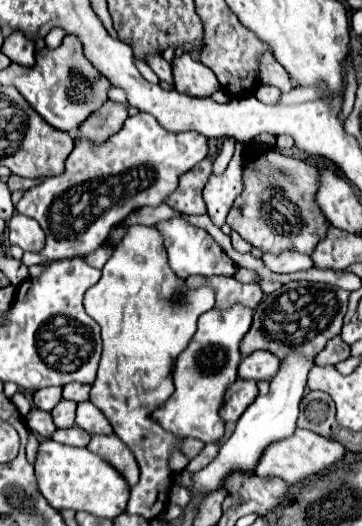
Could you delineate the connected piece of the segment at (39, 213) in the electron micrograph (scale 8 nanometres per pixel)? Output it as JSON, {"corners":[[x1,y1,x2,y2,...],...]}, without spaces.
{"corners":[[138,112,136,116,130,116,124,124,124,128,108,138,104,144,96,146,88,140,76,142,72,154,66,158,64,174,46,178,42,184,32,186,24,192,22,200,18,202,16,210,24,216,34,218,42,230,46,232,46,246,38,254,24,254,22,264,44,264,52,260,64,260,64,258,84,258,90,252,94,252,98,246,104,244,108,238,112,226,118,226,132,210,138,210,142,206,160,206,168,200,168,196,176,190,178,178,188,172,192,166,196,166,200,160,204,160,210,152,208,138,200,136,198,132,182,132,174,134,164,130,156,118,150,114]]}

